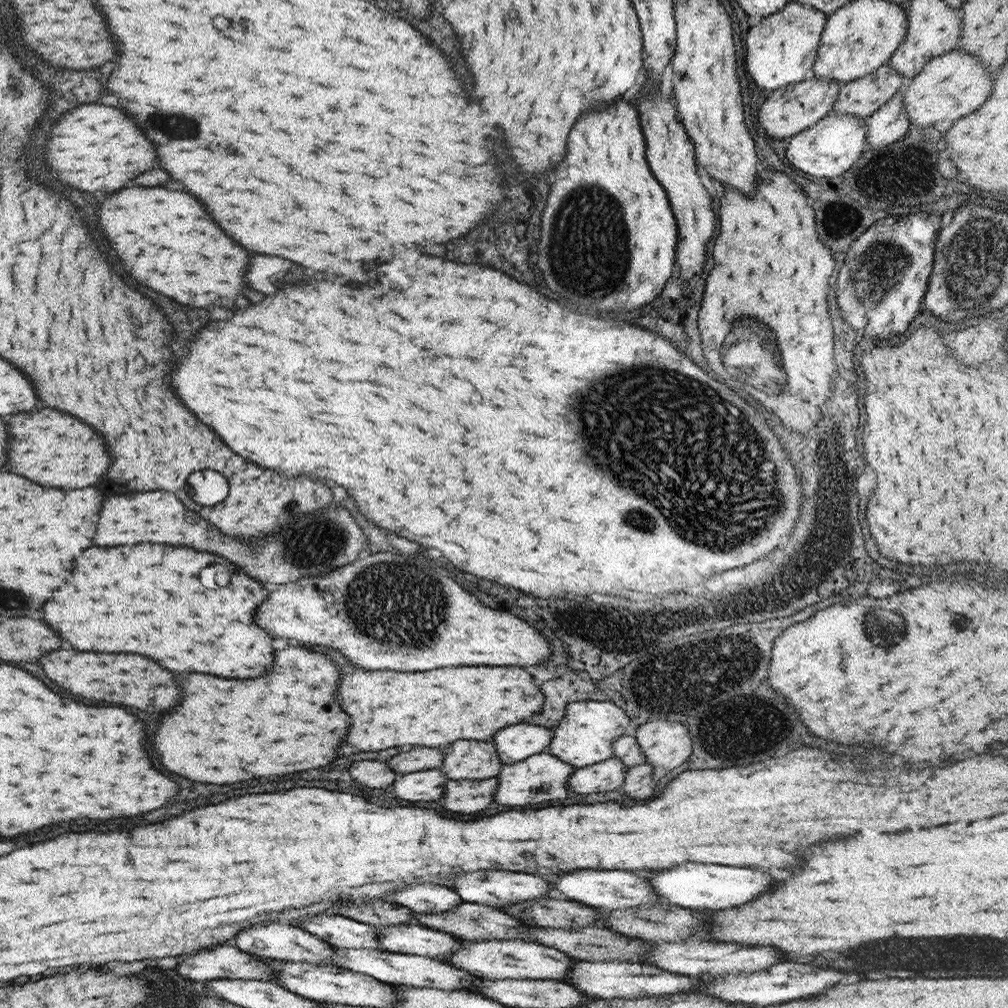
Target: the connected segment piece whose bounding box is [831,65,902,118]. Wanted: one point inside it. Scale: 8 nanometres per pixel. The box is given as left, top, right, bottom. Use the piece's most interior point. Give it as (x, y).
(863, 96)

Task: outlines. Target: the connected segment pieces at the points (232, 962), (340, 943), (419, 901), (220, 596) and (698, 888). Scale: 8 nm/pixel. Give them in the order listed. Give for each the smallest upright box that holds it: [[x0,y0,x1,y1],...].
[[175,946,271,982],[298,915,380,950],[391,884,463,912],[43,542,273,678],[649,864,773,910]]

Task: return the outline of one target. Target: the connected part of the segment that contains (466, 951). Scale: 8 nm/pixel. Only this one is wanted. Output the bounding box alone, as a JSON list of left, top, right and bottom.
[441,940,572,980]

